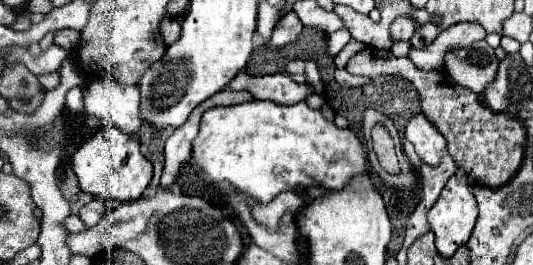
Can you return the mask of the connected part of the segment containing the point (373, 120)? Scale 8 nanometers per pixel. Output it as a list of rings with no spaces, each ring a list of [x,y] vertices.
[[[366,109],[363,114],[362,122],[362,132],[365,143],[371,143],[371,131],[375,125],[383,124],[387,129],[387,127],[389,127],[389,123],[395,127],[393,121],[385,117],[385,115],[380,111],[377,111],[376,109]]]

